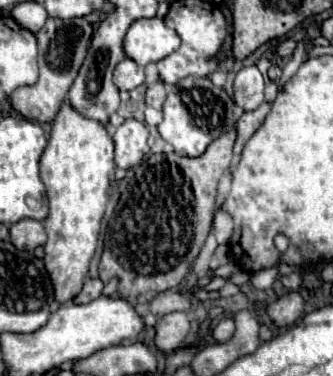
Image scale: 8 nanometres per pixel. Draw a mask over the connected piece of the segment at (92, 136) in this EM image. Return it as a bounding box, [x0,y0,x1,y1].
[40,103,114,303]

